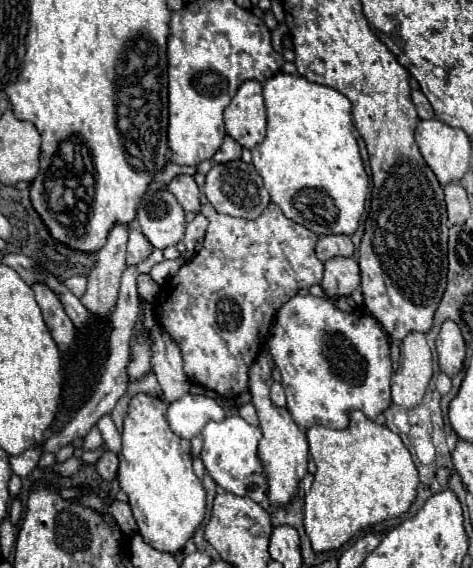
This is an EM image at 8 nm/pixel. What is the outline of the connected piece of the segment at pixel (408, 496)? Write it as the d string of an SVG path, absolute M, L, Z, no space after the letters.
M353 410L349 412L349 426L345 430L311 426L307 430L307 442L317 472L305 496L303 526L315 552L337 550L353 534L409 510L419 480L413 458L399 434Z

